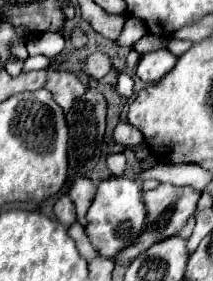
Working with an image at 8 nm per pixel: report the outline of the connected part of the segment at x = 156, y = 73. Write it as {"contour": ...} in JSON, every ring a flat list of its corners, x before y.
{"contour":[[155,50,141,56,135,74,145,82,159,82,177,62,177,56,173,56,169,50]]}

